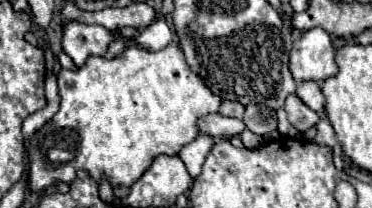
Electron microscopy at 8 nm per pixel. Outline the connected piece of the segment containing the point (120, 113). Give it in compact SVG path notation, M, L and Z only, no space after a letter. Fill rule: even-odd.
M171 41L161 51L147 51L127 43L125 49L113 59L89 57L89 61L77 71L61 69L57 81L61 107L31 139L29 189L33 191L45 189L59 181L73 183L79 169L89 171L93 179L107 179L113 187L131 187L157 155L177 155L183 145L197 139L197 121L201 115L217 111L223 101L219 95L211 93L197 73L191 71L177 41Z

